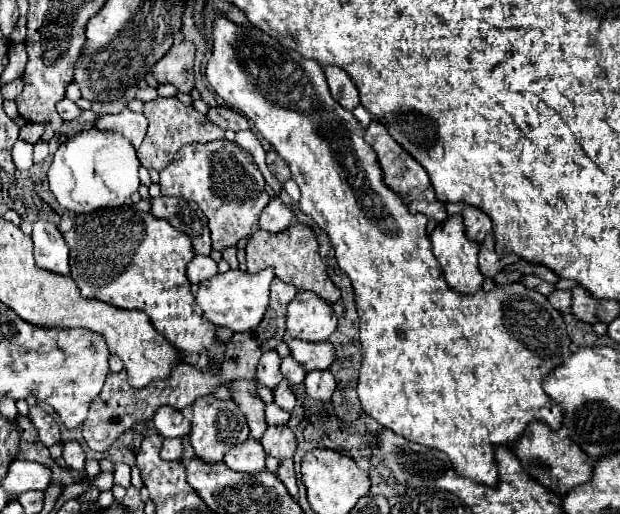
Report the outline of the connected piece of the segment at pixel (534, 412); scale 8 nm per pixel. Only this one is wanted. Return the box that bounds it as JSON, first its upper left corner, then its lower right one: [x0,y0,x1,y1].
[205,16,571,486]

